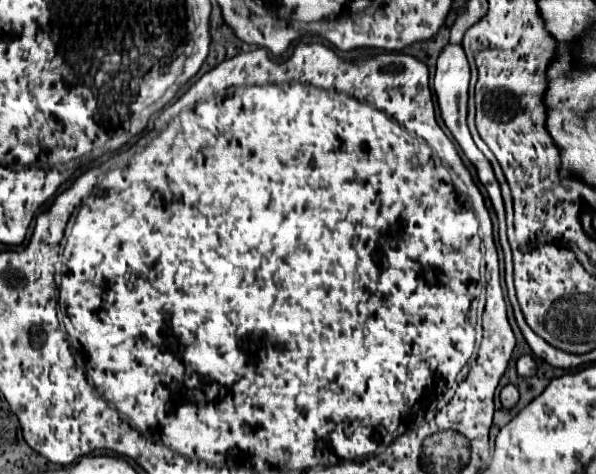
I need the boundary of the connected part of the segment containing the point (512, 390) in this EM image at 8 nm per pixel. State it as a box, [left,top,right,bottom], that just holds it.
[500,384,518,410]

